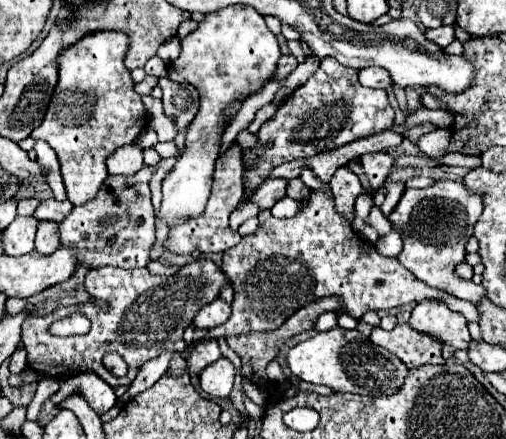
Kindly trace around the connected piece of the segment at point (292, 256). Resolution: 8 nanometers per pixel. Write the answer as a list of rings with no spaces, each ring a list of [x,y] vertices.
[[[323,189],[311,191],[311,195],[301,201],[301,209],[295,217],[271,217],[261,223],[255,233],[243,237],[237,247],[227,249],[223,253],[221,269],[233,283],[235,299],[231,317],[223,325],[211,329],[215,339],[277,329],[285,317],[323,297],[339,297],[341,311],[355,319],[361,319],[369,309],[393,309],[435,297],[443,299],[451,311],[461,313],[467,323],[479,321],[475,305],[423,285],[423,281],[419,281],[397,259],[379,255],[373,245],[353,233],[351,221],[335,209],[335,197]]]

